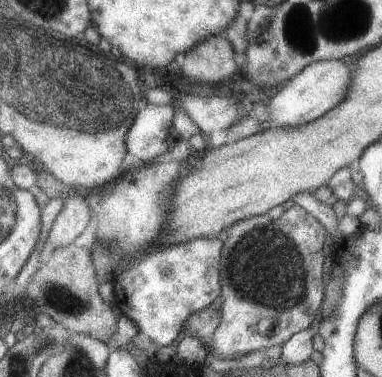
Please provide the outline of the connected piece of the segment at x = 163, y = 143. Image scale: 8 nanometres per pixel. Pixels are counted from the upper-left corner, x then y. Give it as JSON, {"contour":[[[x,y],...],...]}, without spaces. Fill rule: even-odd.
{"contour":[[[146,104],[143,109],[133,118],[132,124],[124,137],[126,151],[133,155],[135,159],[141,161],[150,161],[153,157],[170,151],[175,142],[180,139],[179,134],[173,128],[173,119],[175,111],[170,105]]]}

